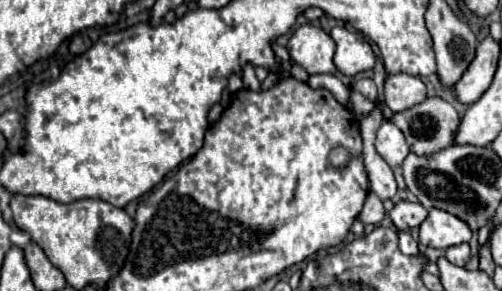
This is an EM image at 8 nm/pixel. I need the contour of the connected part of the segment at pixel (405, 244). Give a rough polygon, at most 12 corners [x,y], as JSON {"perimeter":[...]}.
{"perimeter":[[399,232],[399,248],[407,256],[419,254],[417,240]]}

